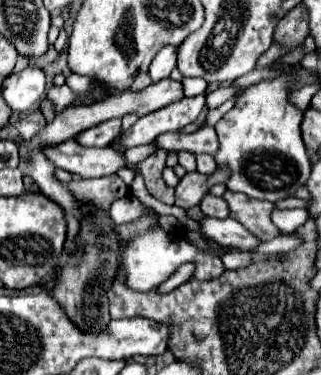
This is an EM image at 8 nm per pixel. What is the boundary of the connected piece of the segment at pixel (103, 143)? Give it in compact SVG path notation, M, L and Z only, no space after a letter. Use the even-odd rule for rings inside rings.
M111 119L105 123L99 123L87 131L83 131L77 141L81 145L91 145L91 147L107 147L117 135L121 133L121 119Z

